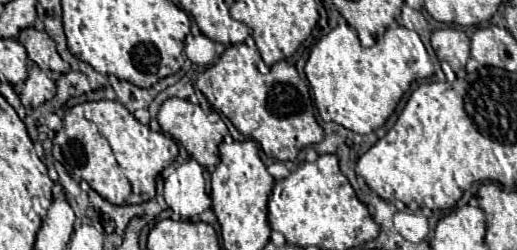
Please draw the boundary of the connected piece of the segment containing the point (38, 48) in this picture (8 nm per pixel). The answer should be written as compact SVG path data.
M28 27L20 33L18 41L26 47L28 57L40 67L40 69L50 69L56 73L68 73L70 65L62 61L58 55L56 43L46 35L46 31L36 31L34 27Z

